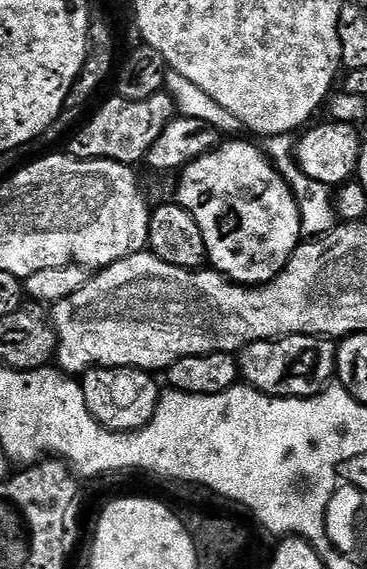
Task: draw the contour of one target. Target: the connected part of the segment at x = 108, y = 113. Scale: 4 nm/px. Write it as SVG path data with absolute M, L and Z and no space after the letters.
M167 91L142 98L142 102L127 100L115 94L77 130L66 148L67 155L79 160L113 160L136 166L143 161L164 127L177 115L174 102Z

